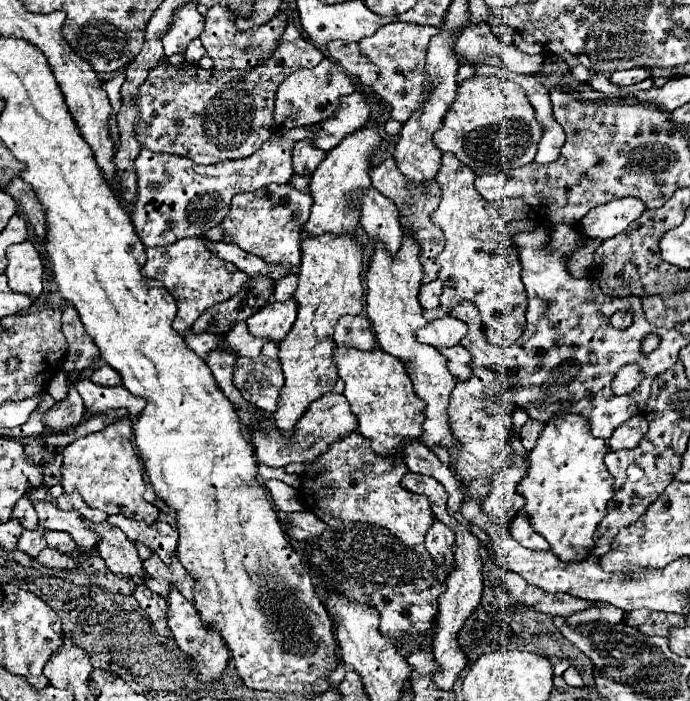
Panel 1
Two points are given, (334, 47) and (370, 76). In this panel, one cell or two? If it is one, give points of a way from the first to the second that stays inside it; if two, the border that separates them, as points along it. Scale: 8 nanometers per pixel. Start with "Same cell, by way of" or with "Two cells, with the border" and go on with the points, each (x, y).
Same cell, by way of (357, 68)

